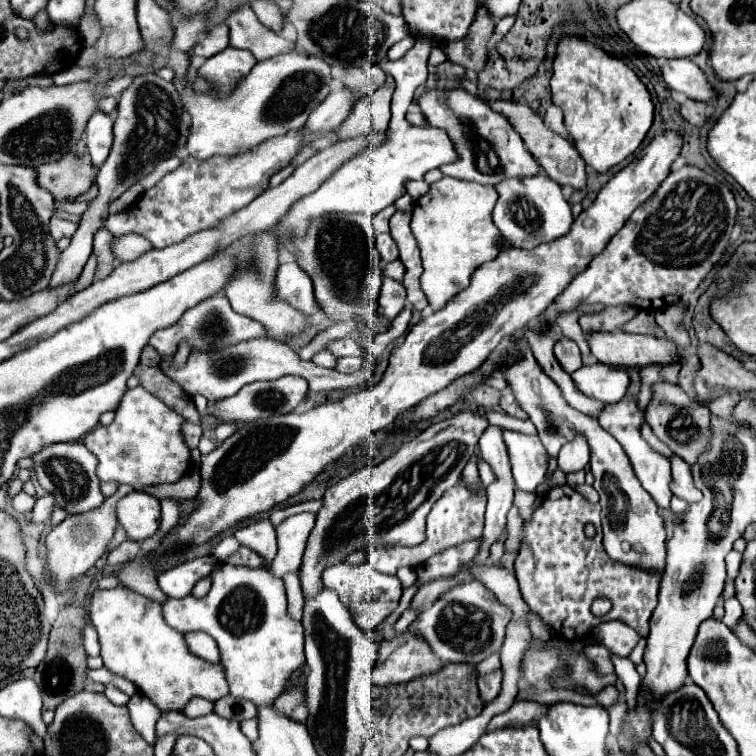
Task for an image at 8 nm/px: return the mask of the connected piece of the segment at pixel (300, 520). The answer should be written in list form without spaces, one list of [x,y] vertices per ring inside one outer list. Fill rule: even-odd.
[[[310,512],[288,516],[278,528],[278,554],[270,564],[270,572],[276,576],[298,574],[302,566],[304,546],[308,542],[308,534],[312,532],[316,516]]]

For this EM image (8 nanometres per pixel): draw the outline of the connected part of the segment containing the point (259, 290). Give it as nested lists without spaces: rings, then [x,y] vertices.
[[[260,232],[258,236],[248,236],[244,240],[238,240],[224,252],[232,252],[240,260],[240,272],[234,276],[232,282],[224,288],[232,308],[244,316],[250,316],[258,322],[262,322],[272,336],[284,338],[284,326],[302,326],[302,314],[288,306],[286,302],[280,302],[274,298],[274,276],[278,268],[278,246],[268,232]]]

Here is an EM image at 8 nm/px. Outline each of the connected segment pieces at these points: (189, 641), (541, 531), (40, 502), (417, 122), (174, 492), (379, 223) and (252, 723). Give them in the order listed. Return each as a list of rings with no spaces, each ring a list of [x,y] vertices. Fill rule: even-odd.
[[[188,632],[184,634],[186,646],[192,654],[196,654],[198,658],[204,658],[208,662],[220,662],[220,652],[218,646],[214,642],[212,636],[204,634],[204,632]]]
[[[570,486],[550,488],[542,506],[524,522],[524,538],[514,560],[514,572],[530,610],[570,642],[586,638],[594,626],[606,620],[620,620],[640,636],[648,634],[648,622],[658,602],[660,574],[648,574],[648,570],[636,570],[636,566],[612,562],[602,546],[600,504],[588,502]],[[586,522],[596,526],[594,538],[584,536],[582,528]],[[598,596],[612,600],[614,606],[608,616],[592,616],[590,606]]]
[[[48,494],[36,500],[33,508],[33,521],[46,523],[50,520],[51,513],[55,505],[55,497]]]
[[[416,102],[410,104],[410,108],[408,108],[408,112],[406,112],[406,118],[408,118],[408,122],[410,122],[412,126],[424,126],[424,116],[422,116],[422,112],[420,112],[420,108],[418,108]]]
[[[195,471],[191,475],[182,477],[174,484],[162,484],[162,486],[152,486],[152,488],[144,488],[144,492],[152,494],[158,500],[165,498],[172,499],[192,499],[197,496],[200,489],[201,478],[199,472]]]
[[[394,204],[388,206],[380,212],[373,220],[375,234],[389,233],[389,219],[395,213]]]
[[[258,718],[240,722],[240,730],[246,734],[246,738],[248,738],[250,742],[254,742],[254,740],[258,738]]]

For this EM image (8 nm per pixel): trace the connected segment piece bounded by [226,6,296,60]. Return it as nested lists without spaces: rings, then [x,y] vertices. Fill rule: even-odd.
[[[242,6],[240,10],[232,12],[226,22],[230,26],[230,46],[250,50],[256,60],[268,60],[276,54],[296,50],[294,42],[284,40],[280,34],[260,24],[250,6]]]

